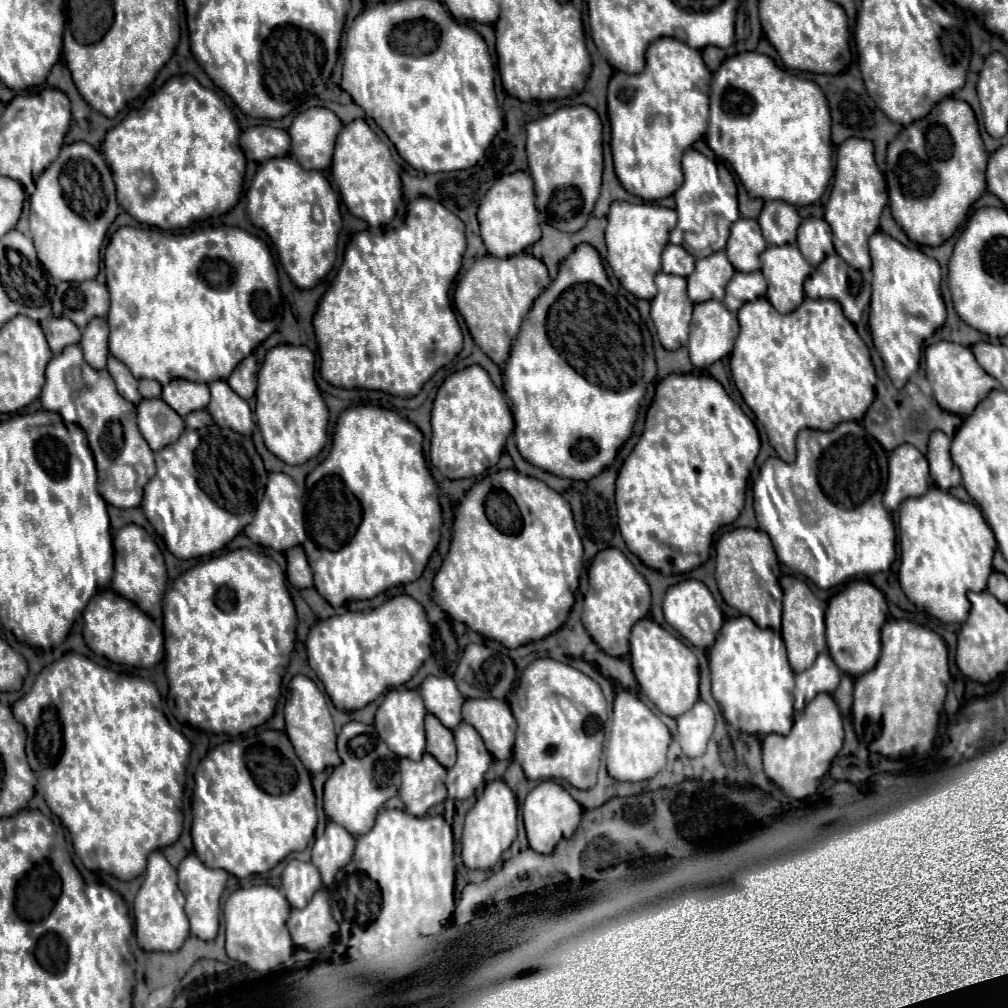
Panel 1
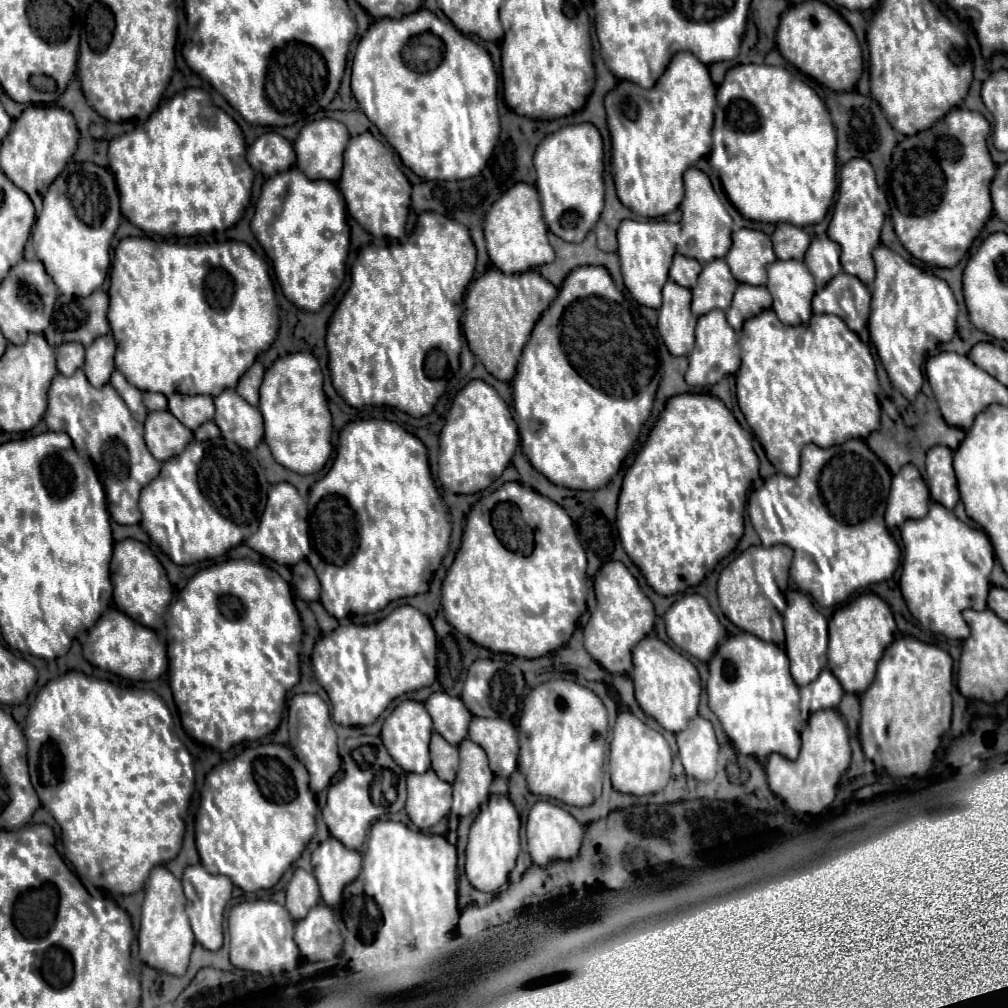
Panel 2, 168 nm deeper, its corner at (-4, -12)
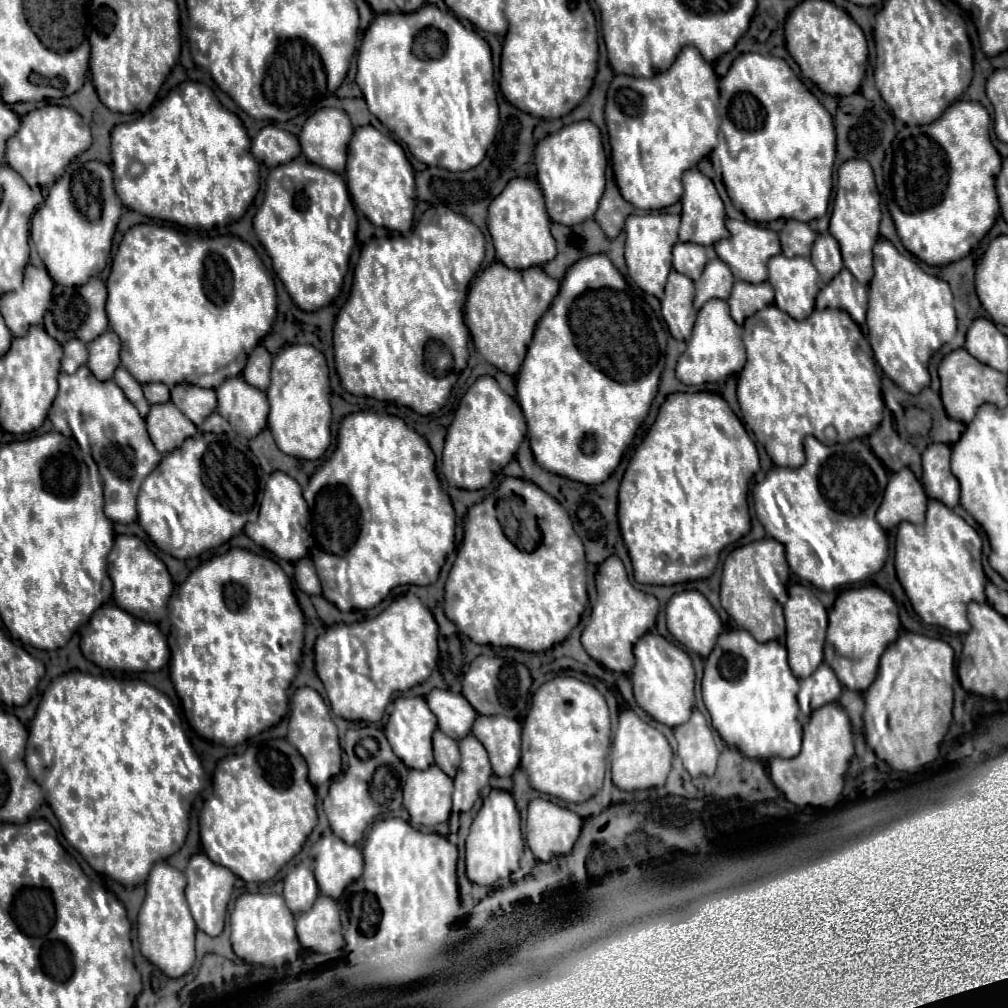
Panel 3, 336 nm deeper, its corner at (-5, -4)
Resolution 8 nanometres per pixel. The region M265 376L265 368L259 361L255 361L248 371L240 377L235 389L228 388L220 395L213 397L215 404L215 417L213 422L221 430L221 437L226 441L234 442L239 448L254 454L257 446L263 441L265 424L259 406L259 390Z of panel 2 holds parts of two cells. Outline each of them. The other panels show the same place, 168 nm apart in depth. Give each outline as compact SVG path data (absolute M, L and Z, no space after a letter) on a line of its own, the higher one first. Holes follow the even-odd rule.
M255 361L248 371L240 377L235 389L252 407L259 406L259 390L265 376L265 368L259 361Z
M228 388L213 397L213 402L213 422L220 428L221 437L254 454L265 434L265 424L260 410L248 404L233 388Z

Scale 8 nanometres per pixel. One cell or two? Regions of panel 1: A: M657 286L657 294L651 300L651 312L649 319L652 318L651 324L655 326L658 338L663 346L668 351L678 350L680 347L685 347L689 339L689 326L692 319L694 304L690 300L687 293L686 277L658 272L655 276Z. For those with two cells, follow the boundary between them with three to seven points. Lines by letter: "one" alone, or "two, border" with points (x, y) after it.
A: one

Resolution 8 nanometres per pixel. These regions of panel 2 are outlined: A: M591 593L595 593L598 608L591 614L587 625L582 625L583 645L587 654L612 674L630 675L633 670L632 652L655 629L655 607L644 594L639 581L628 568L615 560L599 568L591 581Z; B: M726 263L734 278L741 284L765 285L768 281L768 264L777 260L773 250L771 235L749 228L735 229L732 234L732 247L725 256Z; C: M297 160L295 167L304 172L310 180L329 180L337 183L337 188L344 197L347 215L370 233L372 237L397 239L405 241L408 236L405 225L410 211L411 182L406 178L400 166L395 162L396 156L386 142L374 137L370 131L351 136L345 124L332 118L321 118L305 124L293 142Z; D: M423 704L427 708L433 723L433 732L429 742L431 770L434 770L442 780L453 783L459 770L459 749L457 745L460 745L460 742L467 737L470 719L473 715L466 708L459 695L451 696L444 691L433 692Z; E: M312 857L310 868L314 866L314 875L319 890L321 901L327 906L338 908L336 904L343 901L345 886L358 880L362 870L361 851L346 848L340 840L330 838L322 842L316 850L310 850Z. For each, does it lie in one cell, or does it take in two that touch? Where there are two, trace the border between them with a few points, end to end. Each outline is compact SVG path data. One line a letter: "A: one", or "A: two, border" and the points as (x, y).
A: one
B: one
C: two, border (352, 136), (344, 148), (342, 167), (336, 182)
D: two, border (433, 731), (437, 731), (449, 743), (456, 746)
E: one

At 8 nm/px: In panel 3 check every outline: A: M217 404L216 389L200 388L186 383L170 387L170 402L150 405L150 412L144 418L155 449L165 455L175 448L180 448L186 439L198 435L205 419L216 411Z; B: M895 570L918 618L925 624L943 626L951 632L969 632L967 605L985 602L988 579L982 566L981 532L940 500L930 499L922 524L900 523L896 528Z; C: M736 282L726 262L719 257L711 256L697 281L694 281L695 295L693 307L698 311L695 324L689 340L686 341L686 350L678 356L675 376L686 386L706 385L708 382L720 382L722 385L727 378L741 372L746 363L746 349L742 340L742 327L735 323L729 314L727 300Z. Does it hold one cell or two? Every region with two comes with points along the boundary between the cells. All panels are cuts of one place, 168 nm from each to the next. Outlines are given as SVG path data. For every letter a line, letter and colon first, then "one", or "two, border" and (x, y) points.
A: two, border (170, 400), (184, 415), (198, 429)
B: one
C: two, border (726, 300), (719, 298), (709, 299), (698, 311)

